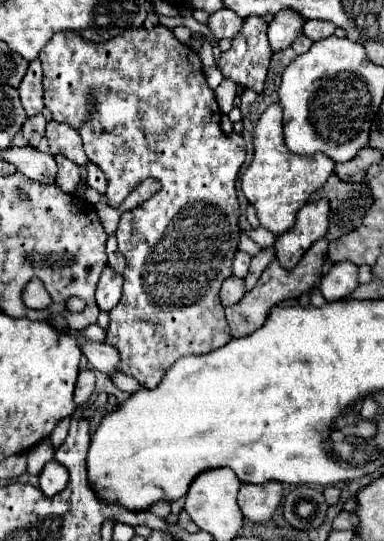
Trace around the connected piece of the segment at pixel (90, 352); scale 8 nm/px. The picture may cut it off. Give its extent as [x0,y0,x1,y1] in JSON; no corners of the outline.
[80,339,120,375]

